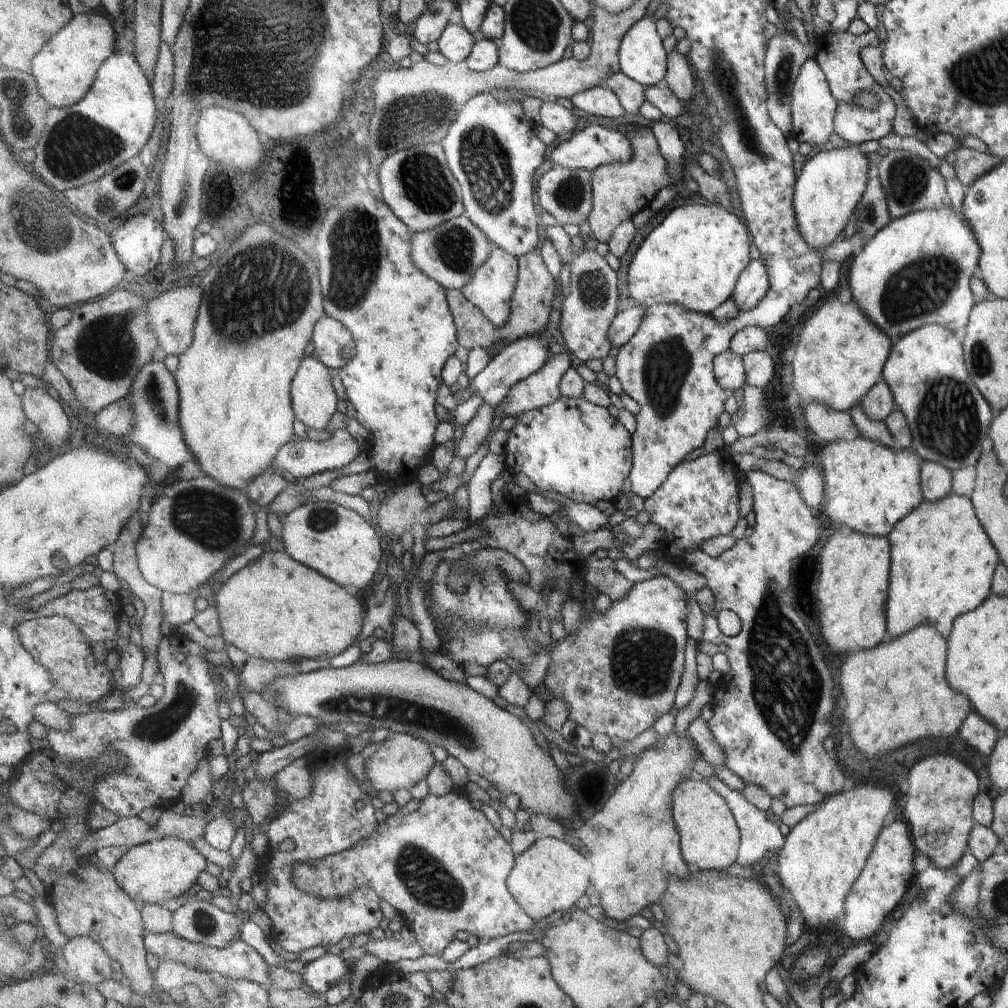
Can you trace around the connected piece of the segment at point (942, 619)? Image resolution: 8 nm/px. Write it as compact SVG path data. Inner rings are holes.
M923 461L920 466L923 501L887 536L890 580L886 628L896 638L921 624L932 624L948 640L954 620L974 612L991 594L1000 557L984 532L972 501L966 496L951 494L952 471L941 464Z

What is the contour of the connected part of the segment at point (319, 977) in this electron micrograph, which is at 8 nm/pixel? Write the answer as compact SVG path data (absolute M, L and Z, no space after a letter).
M326 954L307 963L302 970L306 984L316 993L326 994L350 974L350 964L340 955Z

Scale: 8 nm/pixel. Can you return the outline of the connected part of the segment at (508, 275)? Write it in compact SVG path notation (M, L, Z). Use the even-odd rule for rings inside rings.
M497 248L491 259L475 274L473 281L463 289L464 294L496 325L502 328L512 318L512 302L520 278L520 259L506 249Z

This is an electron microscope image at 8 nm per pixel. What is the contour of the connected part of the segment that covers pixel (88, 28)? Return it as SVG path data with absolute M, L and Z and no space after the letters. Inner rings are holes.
M88 11L77 14L62 32L59 32L35 58L34 75L38 86L53 107L66 108L82 102L99 79L99 70L116 54L116 31L112 22Z

